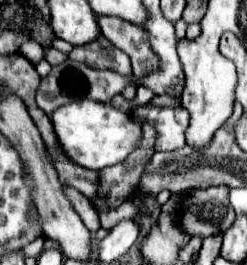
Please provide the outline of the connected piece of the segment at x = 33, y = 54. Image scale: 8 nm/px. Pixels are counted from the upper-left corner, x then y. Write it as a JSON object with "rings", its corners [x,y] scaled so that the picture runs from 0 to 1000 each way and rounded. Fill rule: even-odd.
{"rings":[[[138,147],[105,155],[81,177],[81,196],[138,245],[182,219],[170,174],[162,174],[162,166],[154,166]]]}

